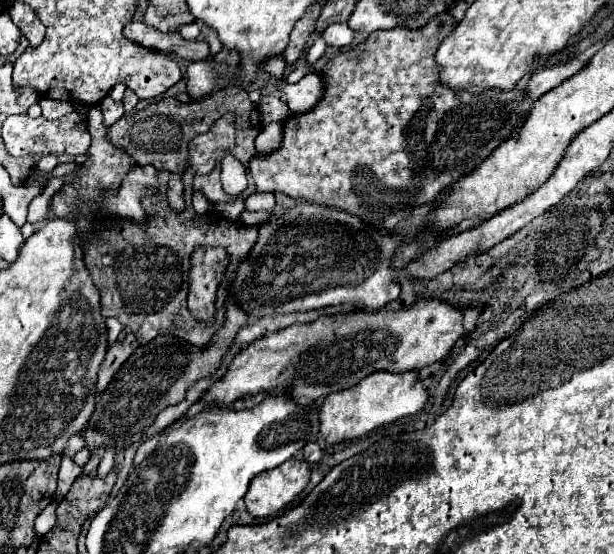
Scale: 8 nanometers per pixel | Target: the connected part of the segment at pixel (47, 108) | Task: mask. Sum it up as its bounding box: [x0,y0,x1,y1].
[39,97,73,119]

